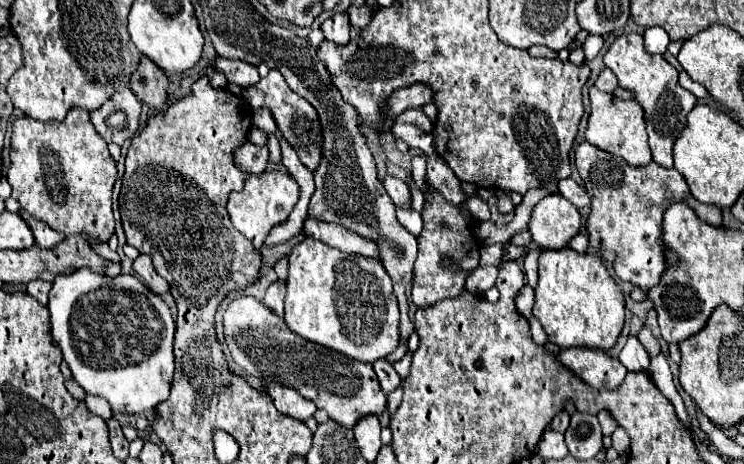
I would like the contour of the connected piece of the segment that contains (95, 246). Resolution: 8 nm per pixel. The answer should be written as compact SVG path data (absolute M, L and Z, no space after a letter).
M90 238L88 239L88 242L91 248L105 259L113 261L115 263L121 262L117 252L112 251L109 248L107 242L99 243L99 241L96 238Z

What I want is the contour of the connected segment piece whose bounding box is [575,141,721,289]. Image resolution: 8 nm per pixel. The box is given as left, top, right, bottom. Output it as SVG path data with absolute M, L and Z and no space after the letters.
M587 141L577 147L575 165L585 189L593 199L591 213L587 217L591 247L597 251L609 249L617 255L617 259L613 261L613 269L621 281L633 283L641 289L649 289L659 283L659 277L665 271L663 251L659 247L661 219L669 203L685 201L689 207L695 209L699 219L709 225L721 225L721 209L715 205L703 205L695 197L691 199L687 181L675 169L669 171L657 163L631 167L625 159L619 159L607 151L599 151L599 147L591 147L591 143Z

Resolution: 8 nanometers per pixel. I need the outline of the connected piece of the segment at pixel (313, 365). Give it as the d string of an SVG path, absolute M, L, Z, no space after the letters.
M239 297L231 301L225 311L223 325L237 365L241 365L249 375L267 383L275 381L283 383L285 387L293 387L305 399L311 399L317 409L327 411L331 419L343 423L345 427L353 427L365 415L381 415L385 411L387 395L379 387L371 363L347 359L329 347L319 347L317 343L295 335L285 325L283 317L275 315L255 297Z

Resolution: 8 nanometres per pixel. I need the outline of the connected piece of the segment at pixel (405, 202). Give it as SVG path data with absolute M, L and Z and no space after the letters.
M387 175L385 181L383 181L383 185L387 189L387 195L393 199L393 203L397 207L411 209L411 191L409 191L409 187L401 179L395 179L395 177Z

